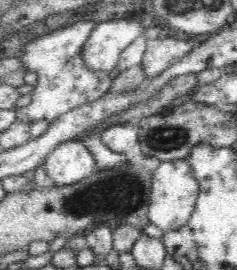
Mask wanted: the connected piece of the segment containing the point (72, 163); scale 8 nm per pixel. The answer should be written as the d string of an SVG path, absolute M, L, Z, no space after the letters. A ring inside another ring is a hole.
M79 139L64 141L58 145L43 163L53 183L70 186L95 172L95 158Z

